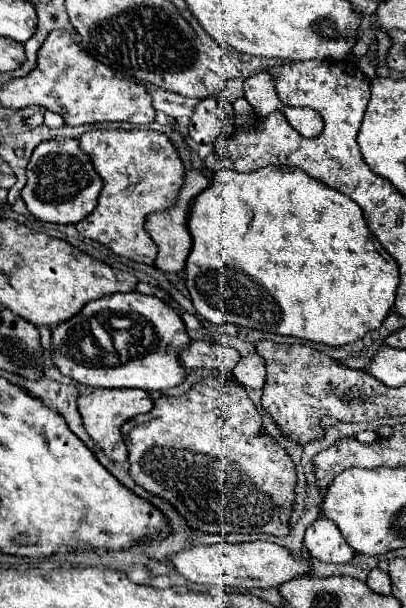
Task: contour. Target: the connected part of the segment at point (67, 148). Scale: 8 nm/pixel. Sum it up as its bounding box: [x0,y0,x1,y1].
[22,138,102,224]

